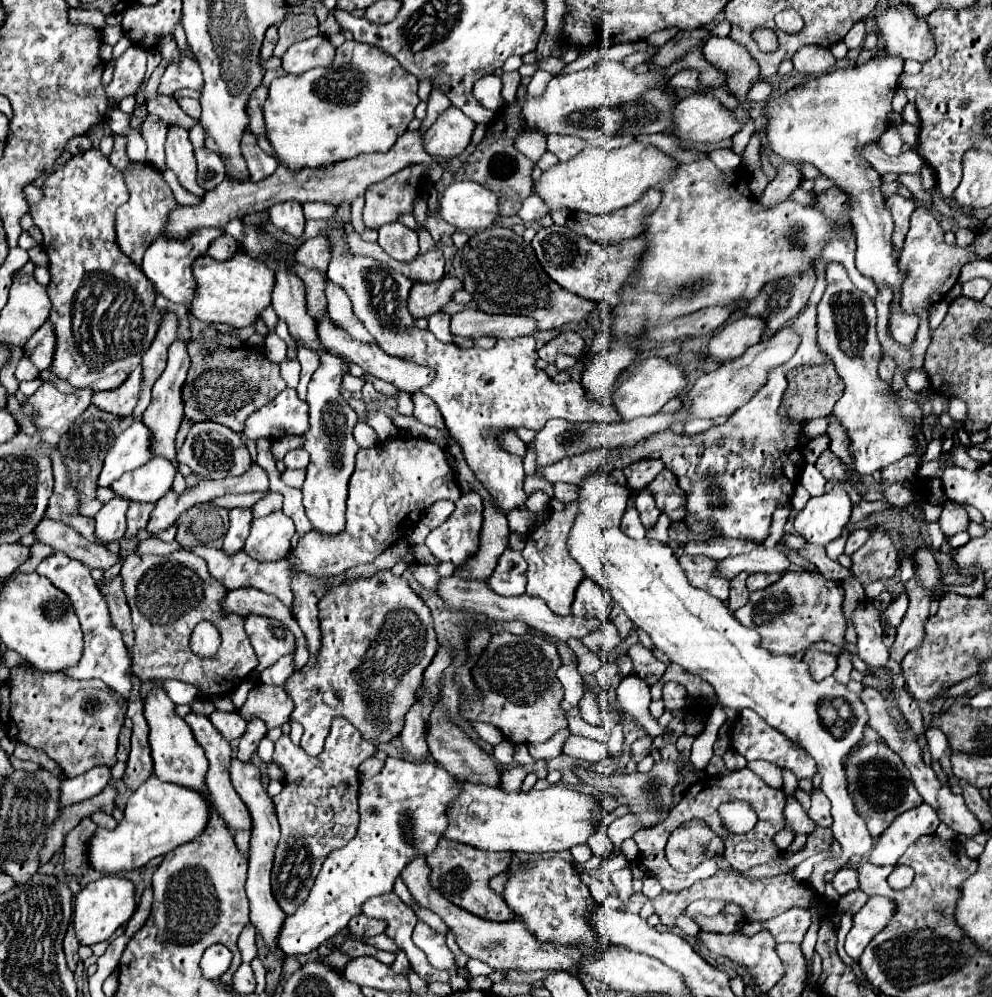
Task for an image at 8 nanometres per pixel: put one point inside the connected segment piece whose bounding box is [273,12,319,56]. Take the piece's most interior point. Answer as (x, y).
(296, 27)

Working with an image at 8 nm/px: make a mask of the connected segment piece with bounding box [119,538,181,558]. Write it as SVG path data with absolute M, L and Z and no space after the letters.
M149 538L149 540L143 540L143 542L139 542L139 546L135 548L135 550L125 550L125 552L121 552L119 554L119 558L127 558L127 554L169 554L169 552L173 552L173 550L179 550L181 546L177 544L177 542L171 542L171 544L167 544L167 542L163 542L163 540L159 540L159 538Z

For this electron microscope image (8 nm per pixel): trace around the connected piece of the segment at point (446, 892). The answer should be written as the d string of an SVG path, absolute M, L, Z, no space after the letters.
M441 838L437 848L431 854L427 854L427 864L431 868L431 874L429 874L431 886L443 892L443 896L451 900L455 906L461 906L475 916L497 920L497 922L511 920L515 916L511 908L507 908L503 896L495 894L489 888L489 880L501 874L511 864L511 852L475 850L473 846L463 846L461 842L451 842L449 838Z

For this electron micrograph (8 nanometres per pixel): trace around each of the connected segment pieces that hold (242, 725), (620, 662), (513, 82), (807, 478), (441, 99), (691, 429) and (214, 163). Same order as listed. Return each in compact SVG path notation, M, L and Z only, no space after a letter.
M215 710L209 716L209 720L223 734L225 740L239 738L245 732L245 728L247 728L247 722L237 712L219 712L219 710Z
M619 654L617 660L615 660L615 664L617 664L621 676L629 676L633 672L633 662L631 662L629 654Z
M505 72L501 78L503 78L503 92L501 92L501 96L505 98L505 104L509 104L509 102L515 100L517 86L521 82L521 74L519 72Z
M805 466L805 470L801 472L799 476L799 482L807 488L807 492L811 496L821 496L825 492L825 486L827 486L827 480L813 468L813 466Z
M435 86L433 90L431 90L431 94L429 94L429 104L427 104L427 116L425 116L425 120L423 120L423 126L421 126L421 130L427 130L429 126L431 126L431 122L435 122L437 120L437 116L443 112L443 110L447 110L449 108L449 98L445 96L445 92L439 88L439 86Z
M689 420L687 424L685 424L685 434L699 434L699 432L705 432L705 430L709 430L713 426L713 422L711 420Z
M195 148L195 158L197 158L197 178L203 190L213 190L219 182L225 180L223 160L215 152L207 148Z

